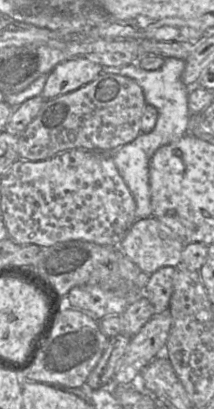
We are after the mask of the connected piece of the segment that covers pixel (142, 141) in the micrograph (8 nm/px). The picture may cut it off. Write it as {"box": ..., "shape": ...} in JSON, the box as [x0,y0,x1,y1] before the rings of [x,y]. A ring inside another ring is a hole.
{"box":[102,57,192,219],"shape":[[[174,57],[164,59],[163,65],[154,71],[143,70],[137,63],[118,67],[102,66],[102,73],[111,73],[134,80],[142,88],[146,103],[158,111],[158,119],[152,131],[141,133],[133,141],[121,146],[113,153],[113,160],[118,172],[135,200],[136,219],[148,218],[153,215],[149,185],[149,164],[152,156],[159,148],[179,140],[188,133],[191,117],[188,108],[188,95],[192,87],[188,87],[182,82],[184,69],[185,61]]]}

